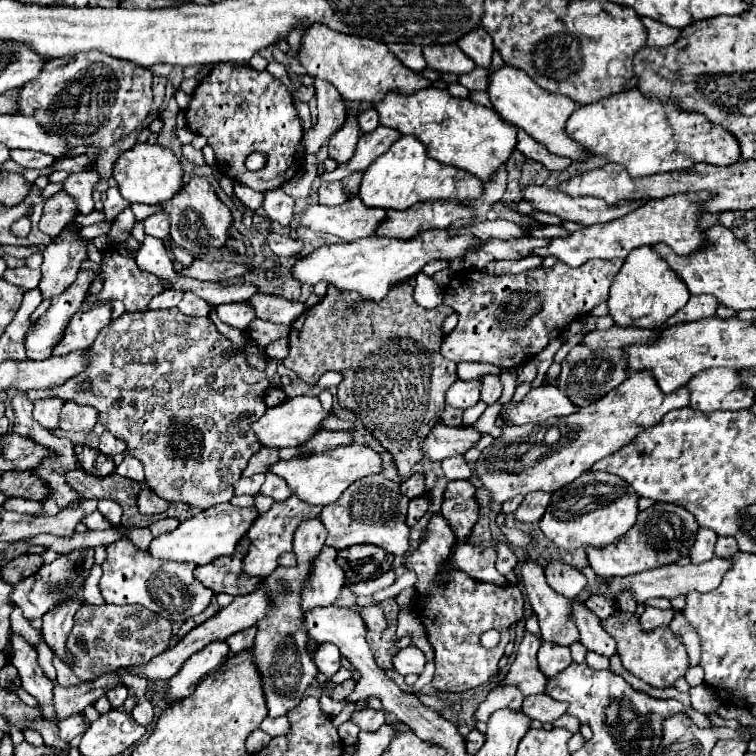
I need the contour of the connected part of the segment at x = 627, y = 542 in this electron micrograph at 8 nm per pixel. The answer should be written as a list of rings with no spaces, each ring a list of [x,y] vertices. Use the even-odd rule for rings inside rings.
[[[654,503],[650,509],[638,513],[638,521],[634,523],[634,529],[630,533],[622,535],[614,545],[608,545],[604,549],[586,549],[590,567],[596,571],[598,577],[616,577],[616,575],[632,575],[640,571],[648,571],[664,565],[670,565],[678,561],[680,557],[686,557],[690,553],[690,547],[694,543],[698,531],[698,523],[690,511],[686,511],[680,505],[670,503]]]

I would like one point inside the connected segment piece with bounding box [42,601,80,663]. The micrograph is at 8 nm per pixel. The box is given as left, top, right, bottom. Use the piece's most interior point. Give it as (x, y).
(57, 624)

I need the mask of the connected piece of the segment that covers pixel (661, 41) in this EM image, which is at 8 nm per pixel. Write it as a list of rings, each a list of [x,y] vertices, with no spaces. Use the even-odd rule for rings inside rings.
[[[642,17],[642,21],[644,21],[644,27],[648,29],[648,45],[652,45],[652,47],[672,45],[680,35],[680,29],[662,25],[660,21],[654,21],[654,19],[648,19],[648,17]]]

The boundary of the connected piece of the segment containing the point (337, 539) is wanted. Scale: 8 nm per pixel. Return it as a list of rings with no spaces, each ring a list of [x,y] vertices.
[[[382,475],[364,477],[364,481],[358,481],[342,493],[342,497],[334,505],[326,505],[320,513],[324,527],[328,529],[326,545],[332,545],[334,549],[346,549],[360,543],[370,543],[386,549],[388,553],[402,555],[408,551],[408,537],[410,529],[404,523],[406,509],[408,509],[408,497],[404,497],[398,489],[396,481],[384,479]]]

